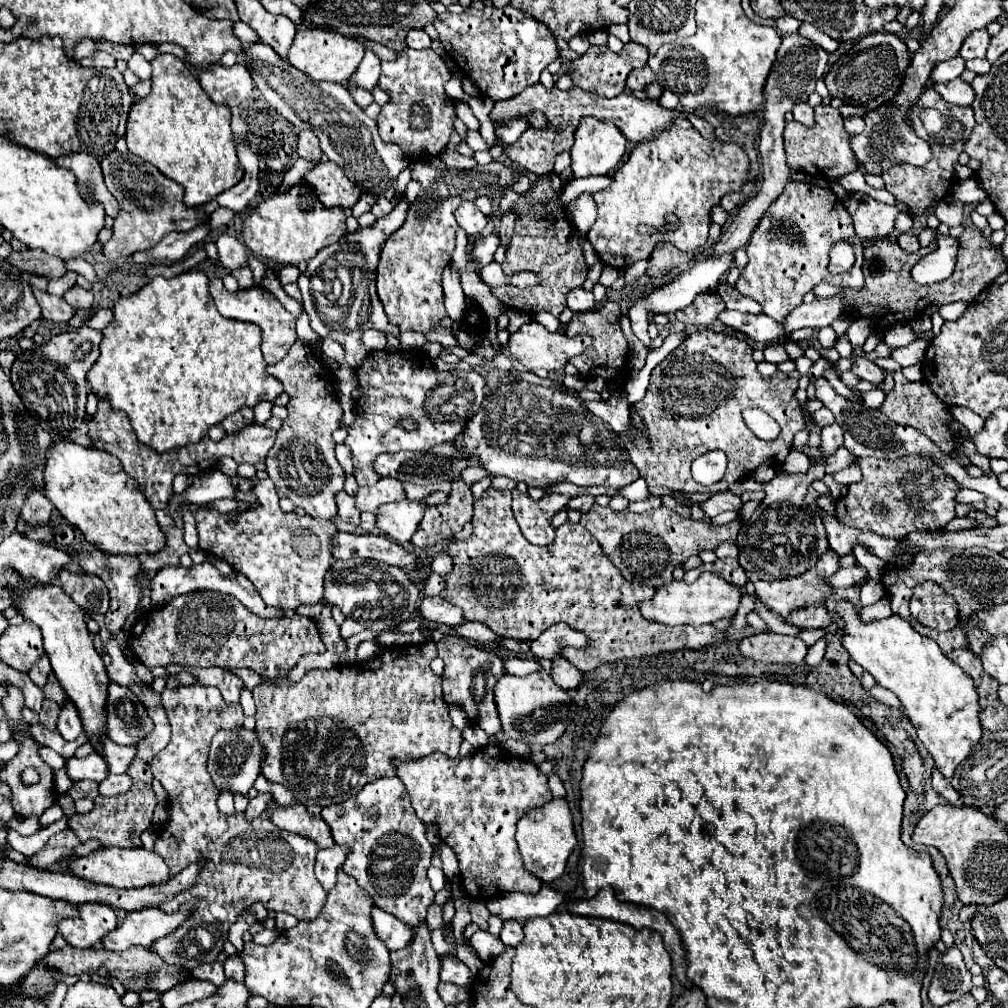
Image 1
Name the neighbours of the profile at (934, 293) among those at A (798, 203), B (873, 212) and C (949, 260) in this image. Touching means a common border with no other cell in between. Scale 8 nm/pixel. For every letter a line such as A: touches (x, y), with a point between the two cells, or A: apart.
A: touches (862, 274)
B: touches (877, 238)
C: touches (928, 254)

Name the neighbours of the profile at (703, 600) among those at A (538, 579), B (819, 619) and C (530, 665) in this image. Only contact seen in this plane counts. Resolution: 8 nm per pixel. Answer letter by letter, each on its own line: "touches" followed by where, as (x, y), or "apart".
A: touches (664, 623)
B: apart
C: apart

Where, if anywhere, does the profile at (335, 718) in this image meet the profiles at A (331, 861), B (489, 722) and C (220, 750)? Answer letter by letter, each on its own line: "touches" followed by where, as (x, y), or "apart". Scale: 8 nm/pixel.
A: apart
B: touches (442, 690)
C: touches (261, 750)

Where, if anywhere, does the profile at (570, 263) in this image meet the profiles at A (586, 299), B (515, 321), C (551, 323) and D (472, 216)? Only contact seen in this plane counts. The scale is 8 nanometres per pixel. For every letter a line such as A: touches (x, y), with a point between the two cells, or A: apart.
A: touches (568, 293)
B: touches (521, 311)
C: touches (548, 312)
D: apart

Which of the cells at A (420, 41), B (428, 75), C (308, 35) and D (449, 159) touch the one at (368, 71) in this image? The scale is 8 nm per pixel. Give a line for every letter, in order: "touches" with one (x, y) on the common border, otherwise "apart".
A: apart
B: touches (379, 71)
C: touches (356, 67)
D: apart

